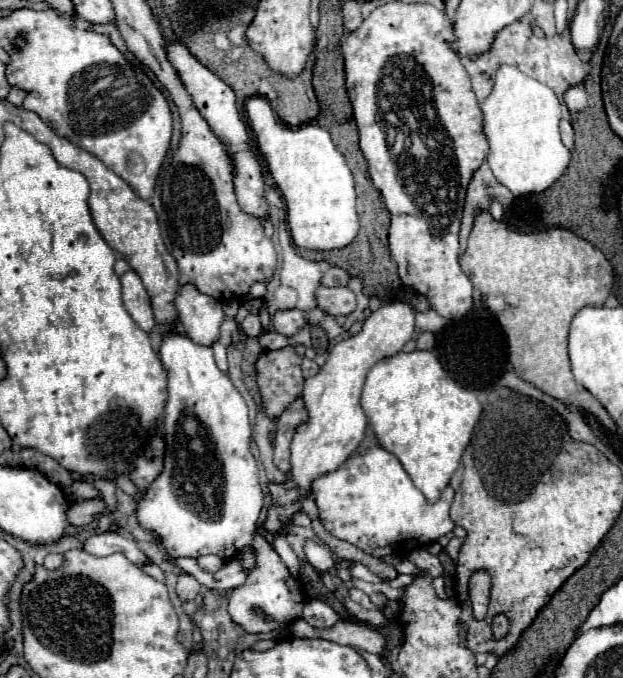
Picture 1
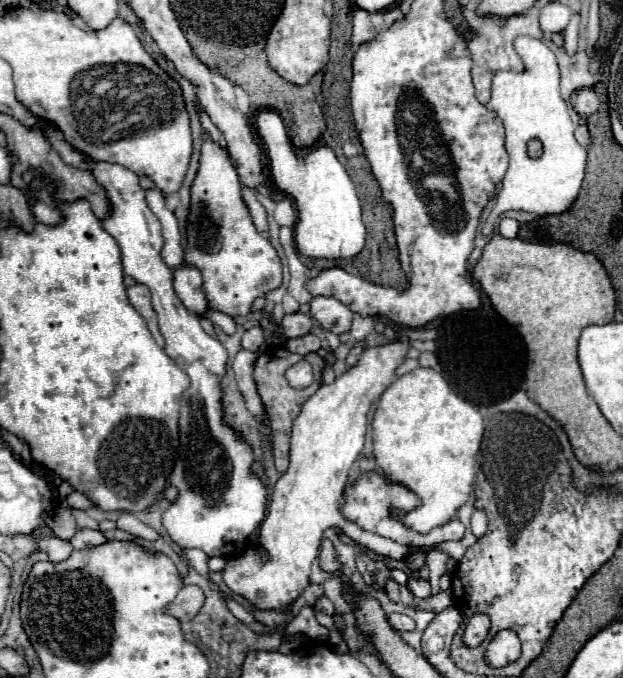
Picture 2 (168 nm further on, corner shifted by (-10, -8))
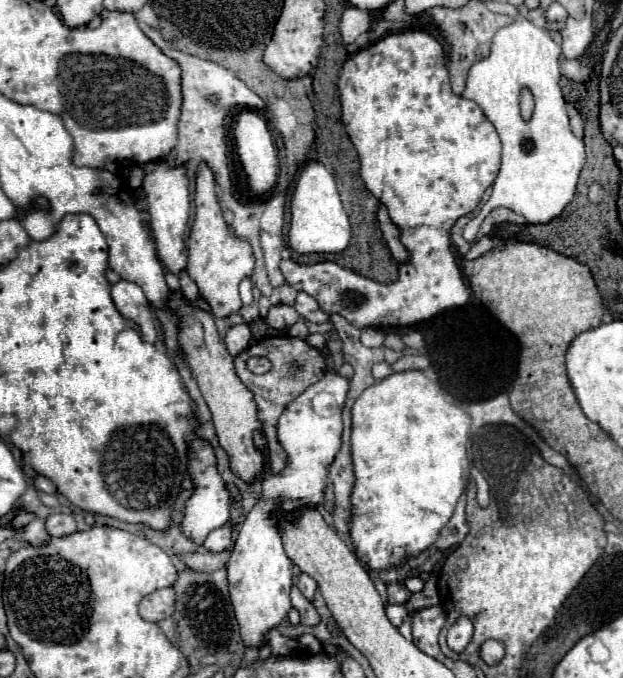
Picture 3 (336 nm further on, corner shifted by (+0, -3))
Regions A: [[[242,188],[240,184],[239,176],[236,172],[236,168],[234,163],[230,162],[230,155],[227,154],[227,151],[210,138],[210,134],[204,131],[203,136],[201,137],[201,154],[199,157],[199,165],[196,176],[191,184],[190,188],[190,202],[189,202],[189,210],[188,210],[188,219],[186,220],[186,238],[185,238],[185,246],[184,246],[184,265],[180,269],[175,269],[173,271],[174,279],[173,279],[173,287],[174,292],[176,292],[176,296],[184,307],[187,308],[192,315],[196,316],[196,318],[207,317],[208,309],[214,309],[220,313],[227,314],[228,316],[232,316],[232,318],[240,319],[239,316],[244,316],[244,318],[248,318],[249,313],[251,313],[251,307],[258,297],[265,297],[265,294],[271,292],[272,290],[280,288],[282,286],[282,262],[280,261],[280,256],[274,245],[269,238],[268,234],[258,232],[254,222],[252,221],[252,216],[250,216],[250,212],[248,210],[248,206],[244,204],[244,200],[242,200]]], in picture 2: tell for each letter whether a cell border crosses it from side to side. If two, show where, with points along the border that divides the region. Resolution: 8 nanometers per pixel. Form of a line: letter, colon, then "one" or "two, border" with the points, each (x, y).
A: two, border (184, 265), (192, 265), (199, 271), (202, 278), (202, 288), (211, 308)

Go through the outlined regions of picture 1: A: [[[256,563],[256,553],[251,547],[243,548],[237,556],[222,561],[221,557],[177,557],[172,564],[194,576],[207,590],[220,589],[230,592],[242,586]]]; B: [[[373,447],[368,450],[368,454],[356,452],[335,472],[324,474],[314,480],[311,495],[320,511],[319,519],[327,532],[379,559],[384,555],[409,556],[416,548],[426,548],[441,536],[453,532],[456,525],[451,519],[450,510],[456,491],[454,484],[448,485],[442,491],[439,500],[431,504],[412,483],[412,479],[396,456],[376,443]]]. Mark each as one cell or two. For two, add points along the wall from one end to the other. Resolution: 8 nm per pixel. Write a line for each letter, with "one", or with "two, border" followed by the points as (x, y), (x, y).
A: two, border (197, 557), (197, 563), (205, 571), (211, 573), (218, 571), (223, 562)
B: one

